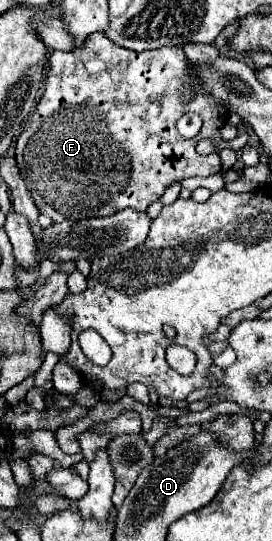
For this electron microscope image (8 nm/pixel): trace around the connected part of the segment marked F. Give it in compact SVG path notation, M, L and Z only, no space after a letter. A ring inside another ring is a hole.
M102 33L88 37L86 45L78 51L54 51L48 59L46 89L38 101L34 113L24 123L24 131L16 141L16 163L22 179L42 215L48 215L54 223L90 217L108 217L126 207L146 211L150 203L158 201L166 187L174 181L186 177L208 177L222 169L218 155L202 157L196 153L196 143L200 139L212 139L218 149L242 149L248 135L238 135L234 141L224 141L220 129L228 121L228 111L218 105L210 93L196 89L194 99L184 103L178 97L178 89L188 83L188 59L180 47L162 47L152 51L134 53L122 49L106 39ZM150 97L162 97L160 101L150 101ZM184 113L198 113L202 117L202 129L194 139L182 139L176 121Z

